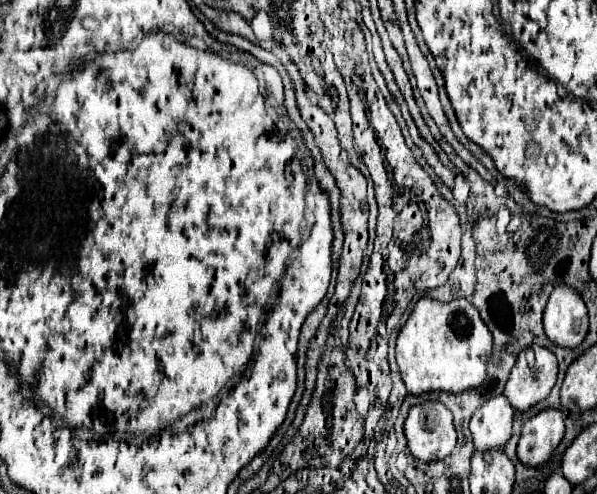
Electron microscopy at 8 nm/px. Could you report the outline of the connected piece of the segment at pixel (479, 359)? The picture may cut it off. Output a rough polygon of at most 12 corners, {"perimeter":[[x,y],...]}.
{"perimeter":[[420,298],[398,332],[410,394],[484,382],[492,334],[466,298]]}

